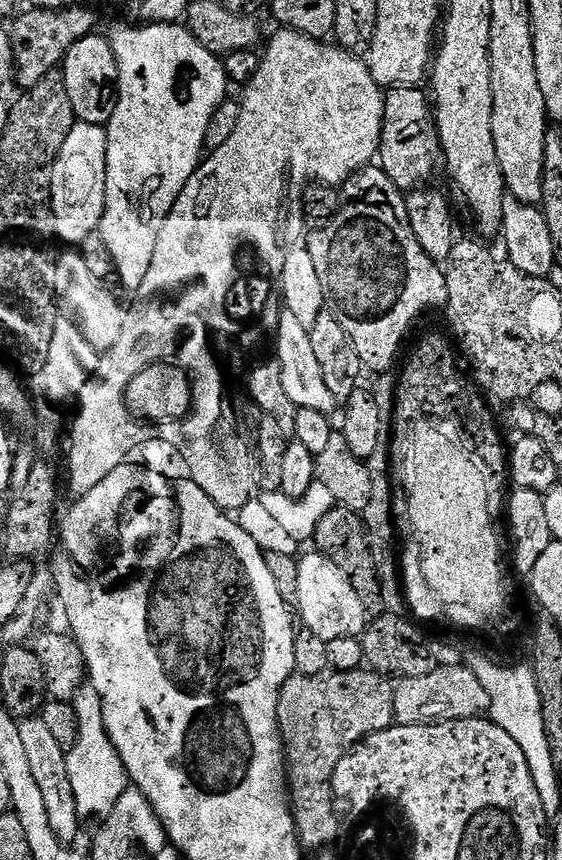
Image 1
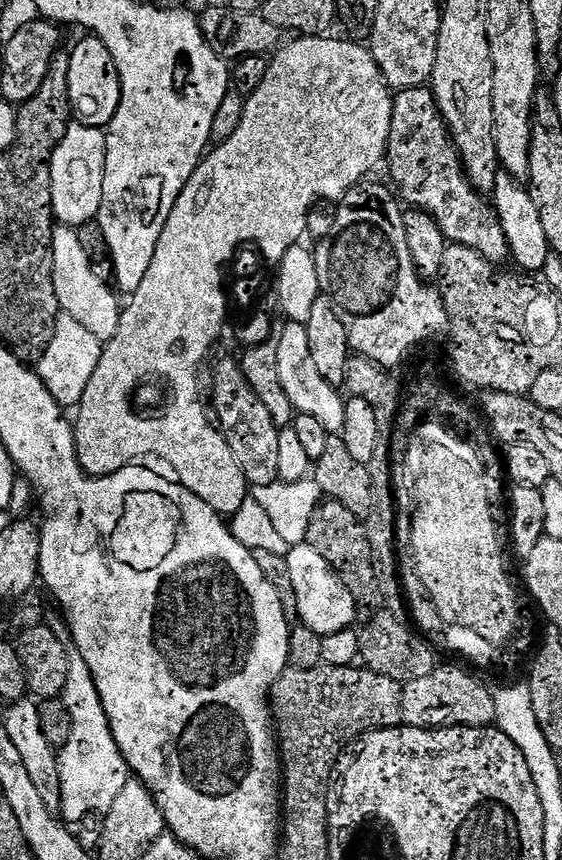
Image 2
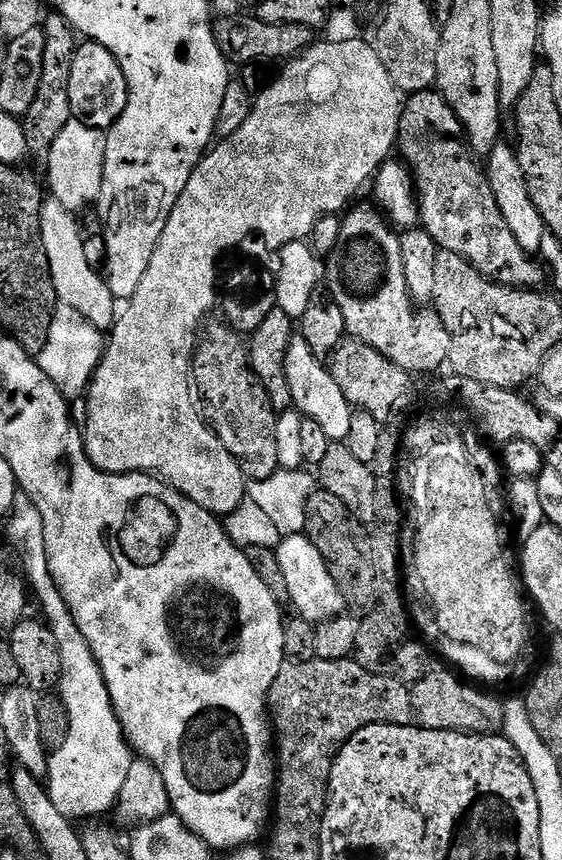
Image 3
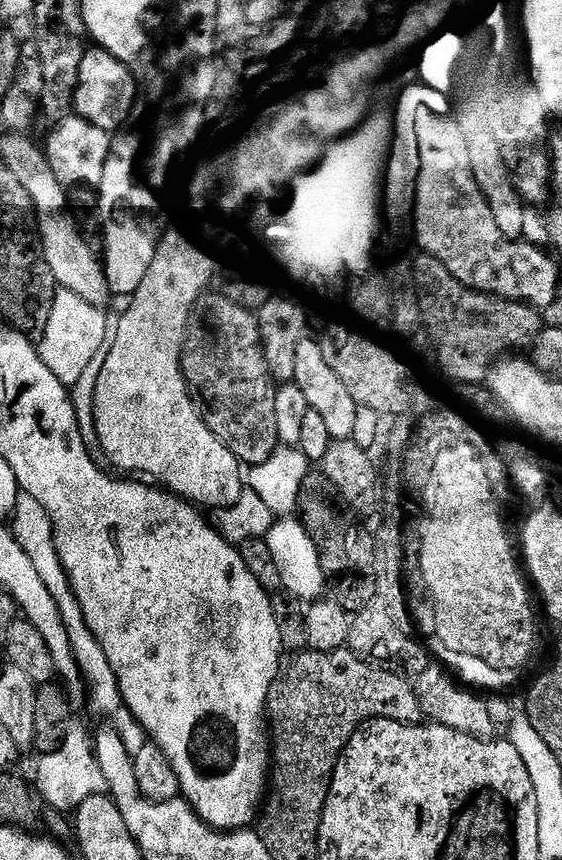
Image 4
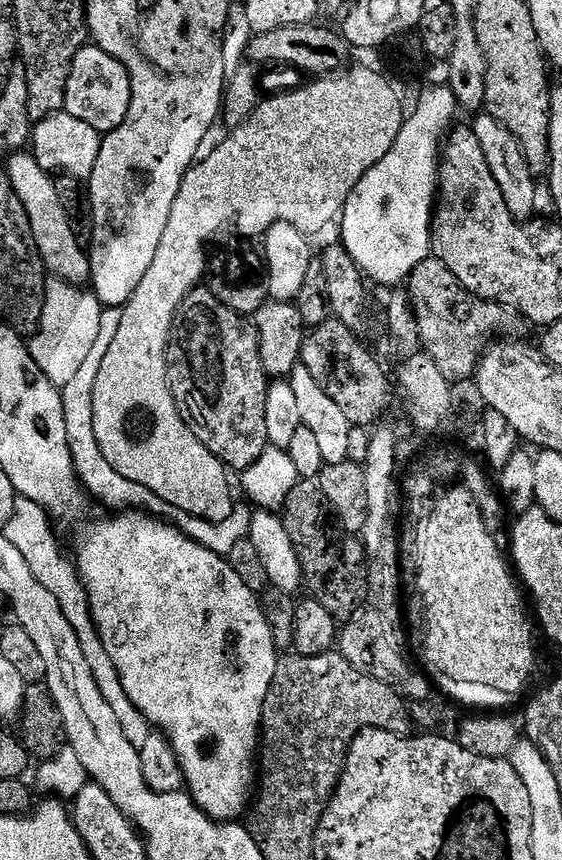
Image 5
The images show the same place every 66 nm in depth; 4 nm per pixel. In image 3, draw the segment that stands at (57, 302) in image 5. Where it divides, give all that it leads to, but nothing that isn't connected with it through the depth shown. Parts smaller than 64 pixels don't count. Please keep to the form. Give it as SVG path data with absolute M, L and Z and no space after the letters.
M57 307L54 318L50 322L50 334L46 338L46 346L38 353L40 369L54 382L65 398L72 396L83 397L88 391L88 385L92 383L92 376L104 357L106 336L99 328L95 328L78 310L73 308Z

